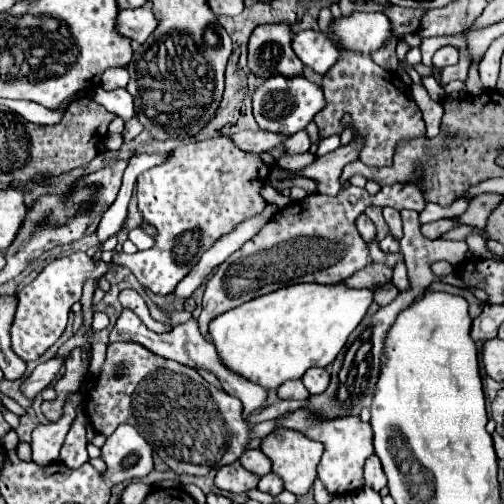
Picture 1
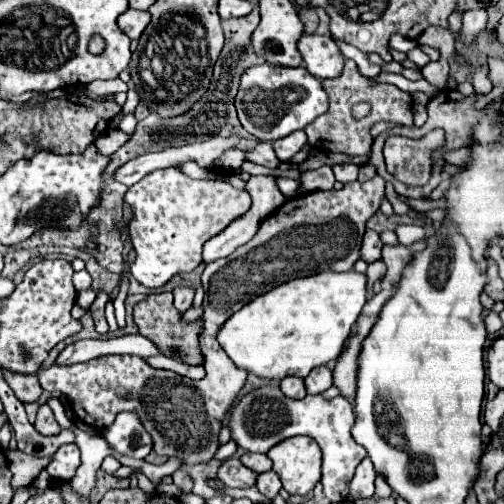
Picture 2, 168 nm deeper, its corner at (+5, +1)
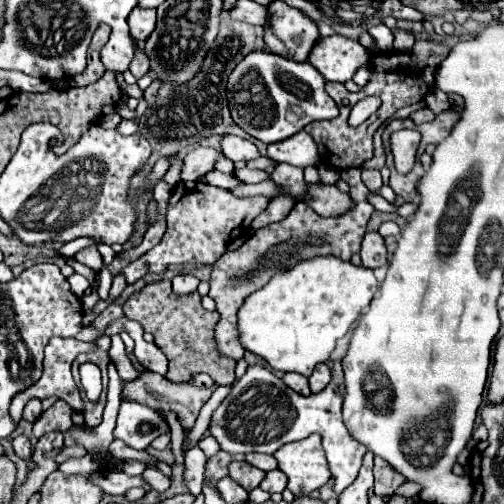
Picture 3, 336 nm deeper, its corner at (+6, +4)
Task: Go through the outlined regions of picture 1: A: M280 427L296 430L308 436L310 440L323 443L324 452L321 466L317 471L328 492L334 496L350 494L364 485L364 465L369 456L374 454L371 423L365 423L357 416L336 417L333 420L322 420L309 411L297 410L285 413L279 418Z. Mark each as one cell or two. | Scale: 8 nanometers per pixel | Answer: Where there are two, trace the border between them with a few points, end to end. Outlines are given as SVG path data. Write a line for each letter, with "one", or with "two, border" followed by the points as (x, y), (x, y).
A: one

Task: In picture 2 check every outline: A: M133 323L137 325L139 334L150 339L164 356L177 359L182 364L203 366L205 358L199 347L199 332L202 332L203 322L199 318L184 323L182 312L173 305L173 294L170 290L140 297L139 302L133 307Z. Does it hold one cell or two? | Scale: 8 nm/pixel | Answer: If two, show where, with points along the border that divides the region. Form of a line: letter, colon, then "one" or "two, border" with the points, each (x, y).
A: one

